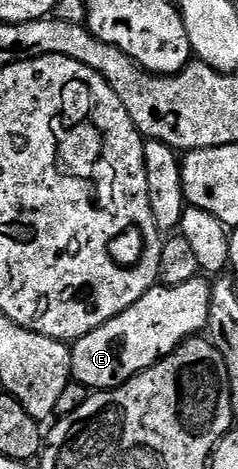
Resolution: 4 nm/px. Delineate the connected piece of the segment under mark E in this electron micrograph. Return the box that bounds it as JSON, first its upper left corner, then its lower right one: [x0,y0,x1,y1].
[71,278,211,390]

